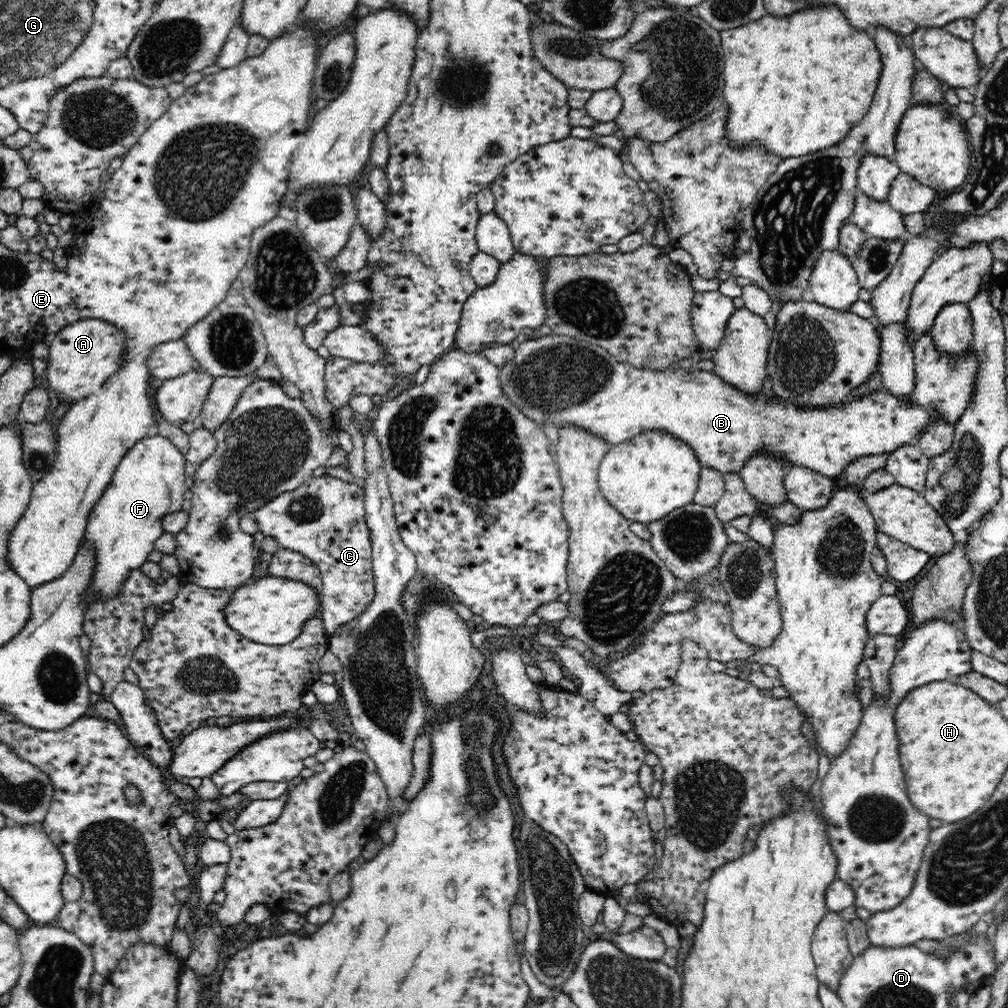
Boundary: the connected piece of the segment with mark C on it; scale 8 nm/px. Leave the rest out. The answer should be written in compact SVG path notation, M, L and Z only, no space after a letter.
M329 474L308 477L296 490L283 492L266 506L254 512L260 532L272 536L282 548L294 550L308 557L320 569L322 588L319 592L318 615L324 623L324 635L332 636L344 623L356 618L372 602L375 594L372 574L372 541L364 509L364 489L354 483Z

